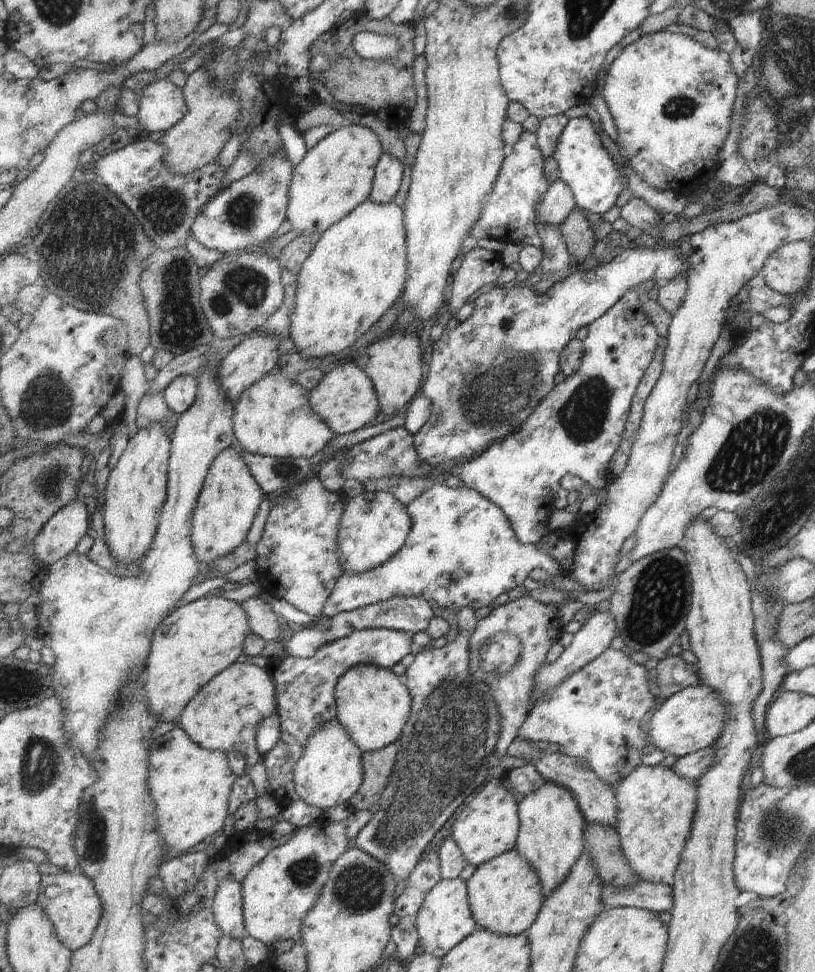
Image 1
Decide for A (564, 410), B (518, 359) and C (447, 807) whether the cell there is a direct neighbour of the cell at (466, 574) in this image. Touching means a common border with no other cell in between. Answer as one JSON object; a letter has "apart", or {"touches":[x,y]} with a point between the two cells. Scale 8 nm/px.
{"A":{"touches":[504,513]},"B":{"touches":[425,492]},"C":{"touches":[465,607]}}

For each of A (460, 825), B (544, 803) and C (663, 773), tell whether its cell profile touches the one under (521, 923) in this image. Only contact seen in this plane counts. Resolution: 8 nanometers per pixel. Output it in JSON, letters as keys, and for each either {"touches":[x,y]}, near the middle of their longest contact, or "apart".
{"A":{"touches":[495,856]},"B":{"touches":[533,868]},"C":"apart"}

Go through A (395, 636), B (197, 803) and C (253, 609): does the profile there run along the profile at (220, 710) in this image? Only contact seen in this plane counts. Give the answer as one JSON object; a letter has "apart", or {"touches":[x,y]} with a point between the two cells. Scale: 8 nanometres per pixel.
{"A":{"touches":[275,688]},"B":{"touches":[199,743]},"C":"apart"}

